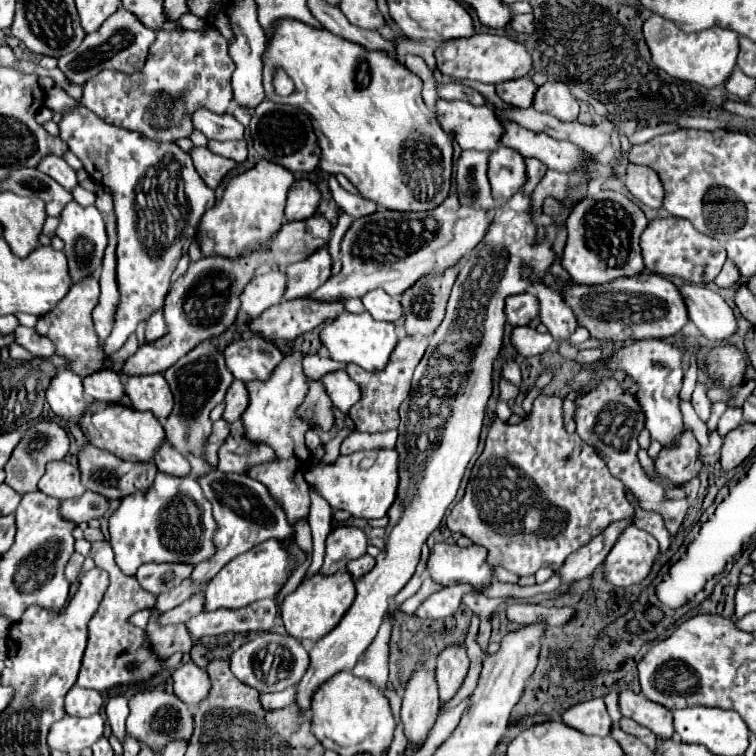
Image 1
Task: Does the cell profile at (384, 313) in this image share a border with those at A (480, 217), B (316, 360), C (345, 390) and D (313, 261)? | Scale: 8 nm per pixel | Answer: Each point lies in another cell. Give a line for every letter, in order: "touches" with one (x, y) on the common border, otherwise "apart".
A: touches (381, 289)
B: apart
C: apart
D: apart

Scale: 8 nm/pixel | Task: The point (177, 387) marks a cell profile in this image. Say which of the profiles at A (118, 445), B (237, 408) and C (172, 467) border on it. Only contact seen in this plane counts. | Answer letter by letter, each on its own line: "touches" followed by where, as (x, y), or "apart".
A: touches (165, 432)
B: touches (227, 390)
C: touches (183, 455)

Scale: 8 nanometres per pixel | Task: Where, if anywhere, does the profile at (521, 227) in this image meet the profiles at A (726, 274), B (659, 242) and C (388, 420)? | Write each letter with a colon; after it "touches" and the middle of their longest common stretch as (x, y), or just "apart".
A: apart
B: apart
C: touches (410, 382)

